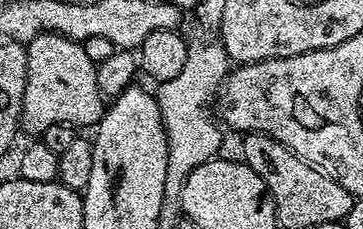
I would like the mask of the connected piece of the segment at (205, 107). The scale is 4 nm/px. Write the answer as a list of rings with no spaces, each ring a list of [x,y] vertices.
[[[194,39],[187,50],[187,62],[183,66],[183,71],[176,78],[171,78],[167,82],[156,85],[157,105],[159,106],[159,114],[163,118],[163,130],[167,136],[166,205],[176,205],[180,201],[181,187],[183,182],[187,182],[191,170],[203,166],[203,162],[214,159],[220,153],[217,151],[221,148],[221,132],[223,133],[223,128],[215,119],[213,107],[225,83],[225,77],[229,75],[230,71],[231,61],[220,42],[216,39],[197,41]]]

